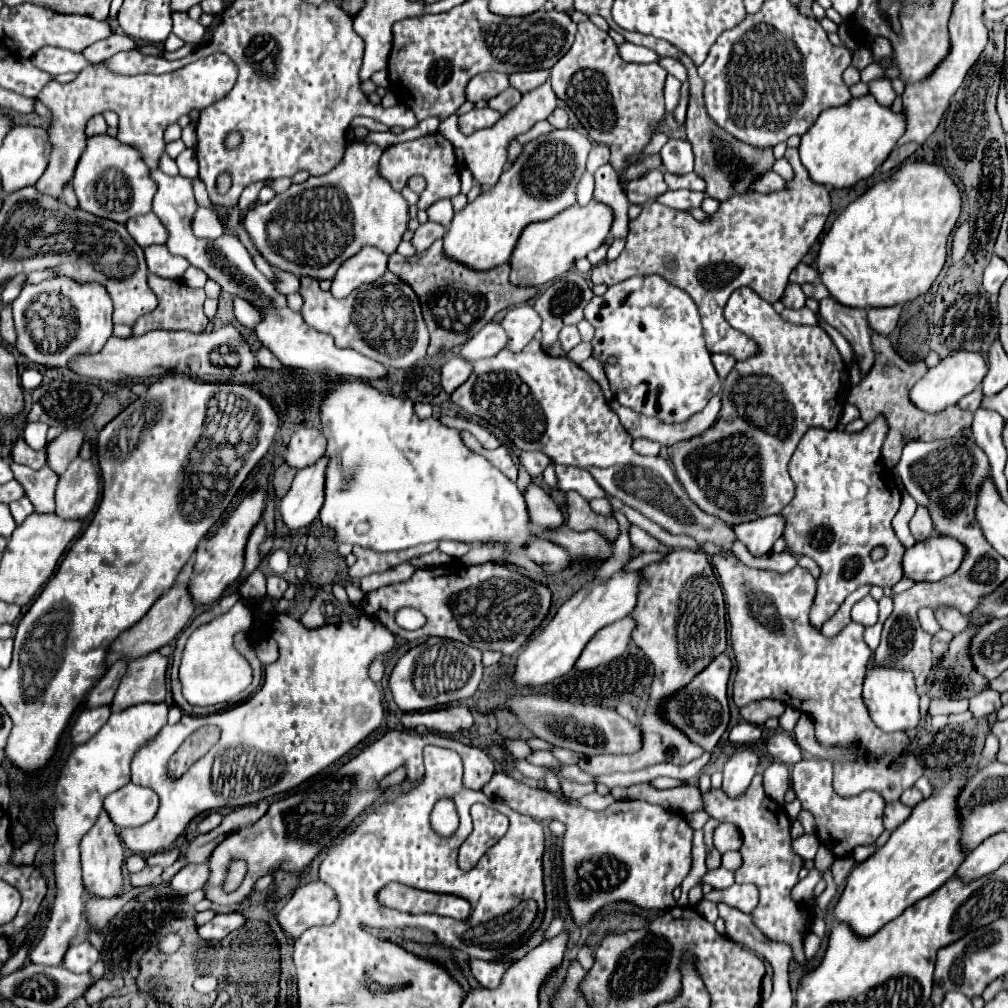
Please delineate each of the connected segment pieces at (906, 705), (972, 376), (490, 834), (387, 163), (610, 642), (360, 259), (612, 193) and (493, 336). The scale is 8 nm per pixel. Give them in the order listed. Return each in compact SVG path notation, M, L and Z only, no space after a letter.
M873 660L869 664L865 682L863 682L863 700L865 706L873 718L873 722L883 730L883 732L897 732L897 730L915 730L921 714L919 714L919 694L915 688L915 678L913 672L895 668L895 666L885 666Z
M955 352L949 354L945 360L941 360L935 368L931 368L909 392L911 402L927 412L927 414L939 414L945 408L957 404L963 396L967 396L969 392L973 392L975 388L981 386L983 376L987 374L987 362L981 358L981 354L977 352Z
M483 804L471 806L471 818L473 832L459 848L457 859L459 867L465 872L473 868L479 862L479 858L491 848L491 844L495 844L509 828L507 816Z
M439 132L435 134L427 134L409 142L401 142L401 144L393 144L389 146L381 160L379 160L379 174L391 184L391 188L395 190L403 190L407 186L407 180L415 174L421 174L427 180L427 188L425 192L419 196L419 208L427 210L435 200L441 198L453 198L455 194L459 194L459 170L457 170L457 162L455 162L455 152L453 152L453 144Z
M629 616L619 620L619 624L611 624L611 628L603 628L585 646L579 660L575 662L575 670L581 670L581 672L593 670L601 664L609 664L611 660L619 658L631 640L633 628L635 628L635 622Z
M363 246L355 256L347 258L333 278L331 292L335 298L347 296L361 284L371 284L387 270L387 254L375 246Z
M609 164L601 166L599 172L595 172L593 200L611 208L611 212L613 212L611 236L613 238L625 238L627 236L627 224L629 224L629 216L627 216L629 200L625 196L625 190L619 184L619 178L617 178L617 172L613 170L613 166L609 166Z
M489 322L475 338L471 338L463 348L461 356L465 360L481 360L499 354L507 346L507 332L501 328L501 322Z

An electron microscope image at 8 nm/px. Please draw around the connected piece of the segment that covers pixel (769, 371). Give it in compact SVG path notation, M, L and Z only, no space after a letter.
M739 288L731 294L725 306L725 318L735 330L755 340L757 352L737 362L727 374L721 390L723 406L717 420L701 436L669 446L669 458L689 498L703 512L727 520L729 524L741 524L779 514L793 500L795 484L789 478L787 464L809 428L837 428L849 394L849 374L839 350L823 328L787 324L773 306L751 292L751 288Z

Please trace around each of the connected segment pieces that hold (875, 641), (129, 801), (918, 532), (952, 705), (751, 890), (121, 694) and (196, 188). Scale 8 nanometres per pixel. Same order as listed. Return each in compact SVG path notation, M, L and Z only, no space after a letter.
M877 622L875 626L869 626L869 628L865 628L865 642L867 642L867 646L869 646L871 650L875 650L875 648L879 646L881 628L883 628L883 624L881 624L881 622Z
M129 782L123 788L111 792L103 806L117 828L129 828L149 822L159 808L159 798L155 792L151 792L151 788Z
M917 508L915 516L909 522L909 528L911 528L911 534L913 534L913 538L917 542L921 542L921 540L931 536L933 524L931 524L931 516L927 514L927 508Z
M939 697L930 701L928 715L934 717L943 715L944 713L961 713L967 711L969 707L969 699L952 699L948 697Z
M733 884L725 890L713 890L707 896L713 902L725 902L727 906L739 908L741 912L753 912L759 902L757 888L753 884Z
M159 652L143 656L127 666L127 672L111 702L111 712L121 712L141 702L165 700L165 672L167 658Z
M198 177L193 178L193 191L195 199L199 206L207 207L211 210L214 210L213 204L209 200L206 187Z

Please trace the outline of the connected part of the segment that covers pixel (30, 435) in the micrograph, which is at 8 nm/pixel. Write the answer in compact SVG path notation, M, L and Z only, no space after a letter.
M31 422L31 424L25 426L23 438L25 438L25 442L27 442L31 448L41 450L41 448L47 444L47 438L45 438L45 436L47 436L47 430L49 430L47 424L43 424L43 422Z

